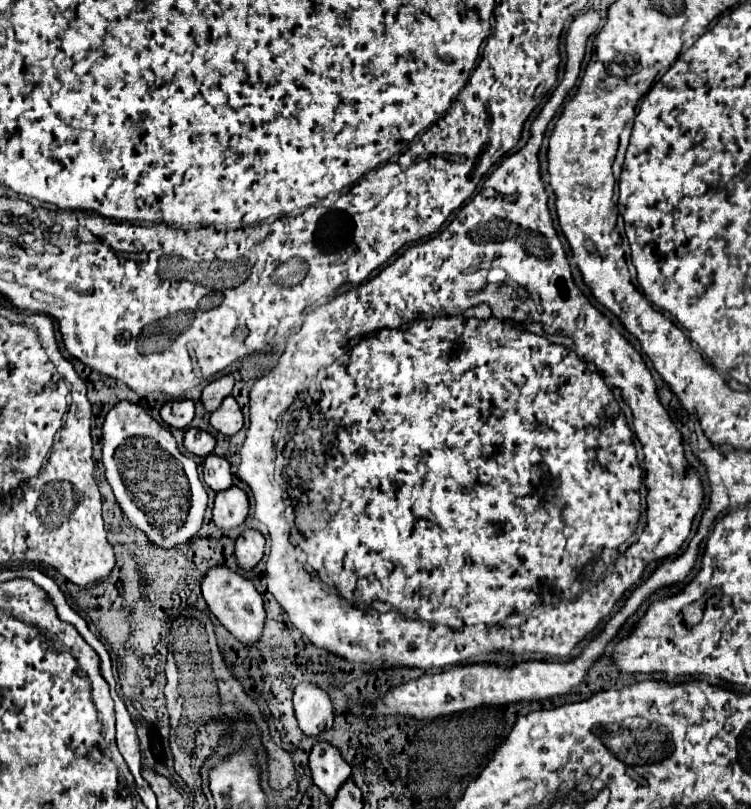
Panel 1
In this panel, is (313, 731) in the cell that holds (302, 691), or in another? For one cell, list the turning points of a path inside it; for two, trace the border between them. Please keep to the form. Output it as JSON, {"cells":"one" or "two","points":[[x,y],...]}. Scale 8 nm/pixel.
{"cells":"one","points":[[309,700]]}

